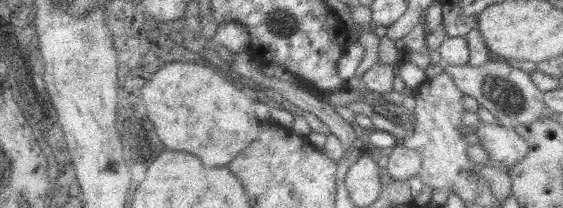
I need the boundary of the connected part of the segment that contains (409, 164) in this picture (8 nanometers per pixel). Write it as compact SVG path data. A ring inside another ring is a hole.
M404 145L394 146L387 153L389 161L385 169L392 180L407 182L417 175L422 160L415 148L406 148Z

